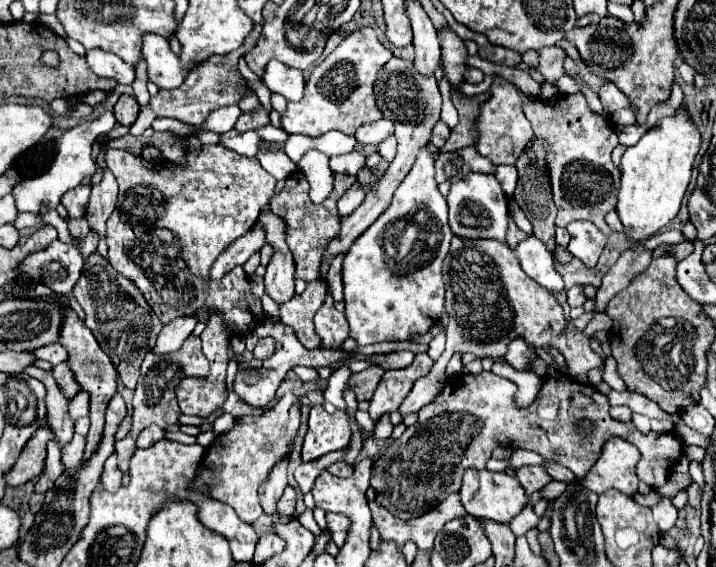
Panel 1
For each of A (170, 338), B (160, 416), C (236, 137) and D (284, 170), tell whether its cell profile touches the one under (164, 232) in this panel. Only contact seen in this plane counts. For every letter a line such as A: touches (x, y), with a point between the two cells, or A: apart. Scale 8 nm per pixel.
A: touches (178, 316)
B: touches (193, 376)
C: touches (235, 151)
D: touches (266, 168)

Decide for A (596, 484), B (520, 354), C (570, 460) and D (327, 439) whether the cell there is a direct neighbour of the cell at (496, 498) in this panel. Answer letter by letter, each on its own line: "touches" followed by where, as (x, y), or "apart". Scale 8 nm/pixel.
A: apart
B: apart
C: touches (465, 471)
D: apart

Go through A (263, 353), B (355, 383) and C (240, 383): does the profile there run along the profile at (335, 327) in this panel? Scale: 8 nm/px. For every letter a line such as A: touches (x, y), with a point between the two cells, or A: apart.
A: apart
B: apart
C: touches (328, 348)

